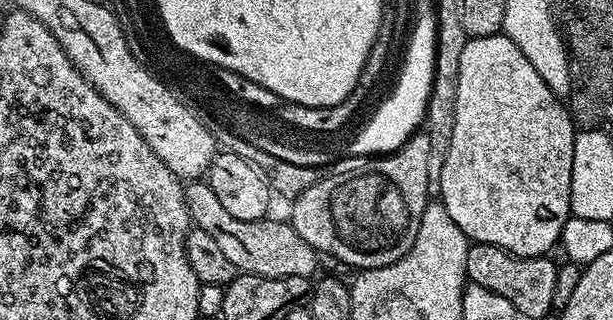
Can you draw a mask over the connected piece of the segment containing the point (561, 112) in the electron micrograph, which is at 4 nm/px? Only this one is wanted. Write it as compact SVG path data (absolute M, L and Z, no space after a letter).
M504 33L488 37L467 38L464 54L460 57L460 77L456 85L456 125L452 129L452 146L448 149L448 157L444 161L444 169L440 173L440 202L448 209L448 217L460 225L466 238L476 243L487 243L502 247L520 257L536 257L550 253L553 247L559 246L564 225L571 217L570 190L572 189L572 149L576 124L570 117L567 104L559 96L548 89L544 77L536 73L532 61L520 53L516 41L512 41Z

